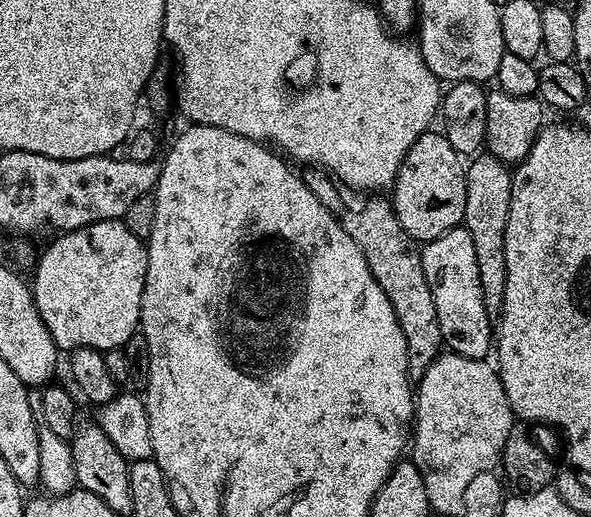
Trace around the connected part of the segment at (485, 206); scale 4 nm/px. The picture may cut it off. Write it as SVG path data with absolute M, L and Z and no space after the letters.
M484 152L467 163L464 176L466 212L462 225L470 232L470 240L474 240L474 252L478 256L478 280L482 280L486 312L493 320L499 319L506 292L506 220L510 220L512 175L513 171L505 163Z

